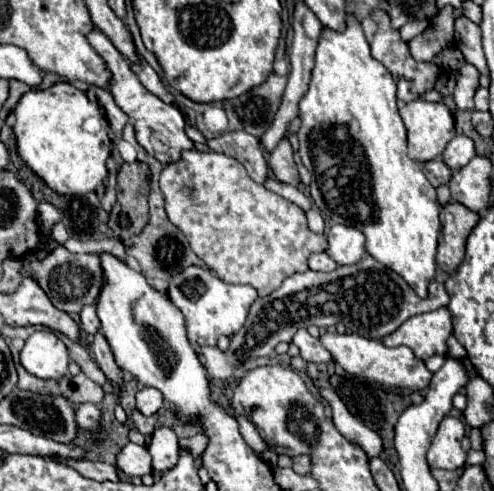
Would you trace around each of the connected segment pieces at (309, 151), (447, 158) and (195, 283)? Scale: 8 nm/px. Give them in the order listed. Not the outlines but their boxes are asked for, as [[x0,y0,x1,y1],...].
[[298,16,440,298],[442,136,476,170],[168,266,258,346]]

